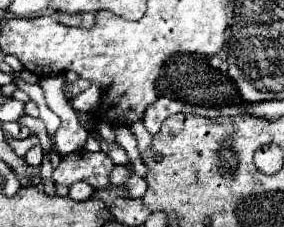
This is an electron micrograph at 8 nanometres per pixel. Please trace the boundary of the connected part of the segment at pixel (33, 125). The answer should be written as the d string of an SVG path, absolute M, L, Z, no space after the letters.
M23 115L19 118L18 122L27 126L30 131L33 132L32 134L35 134L38 137L40 145L44 151L49 153L52 150L52 143L48 137L46 126L41 119Z

